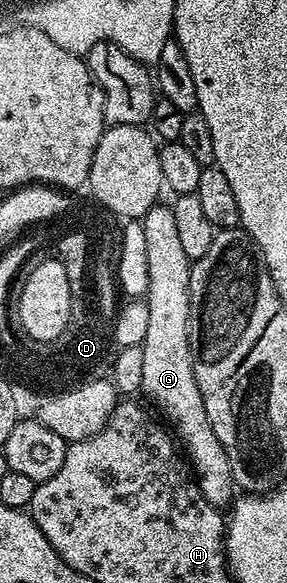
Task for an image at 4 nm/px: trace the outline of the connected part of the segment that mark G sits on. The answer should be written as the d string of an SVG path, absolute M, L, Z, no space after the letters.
M156 202L143 215L141 223L145 230L146 261L149 262L149 286L145 297L149 306L149 330L145 330L141 345L145 358L141 392L159 407L158 415L166 421L174 439L181 445L201 494L205 494L214 508L223 510L236 499L237 485L225 446L221 446L217 434L213 434L213 426L209 426L209 414L205 414L205 402L195 377L189 346L189 294L193 262L181 247L177 222L170 206Z

